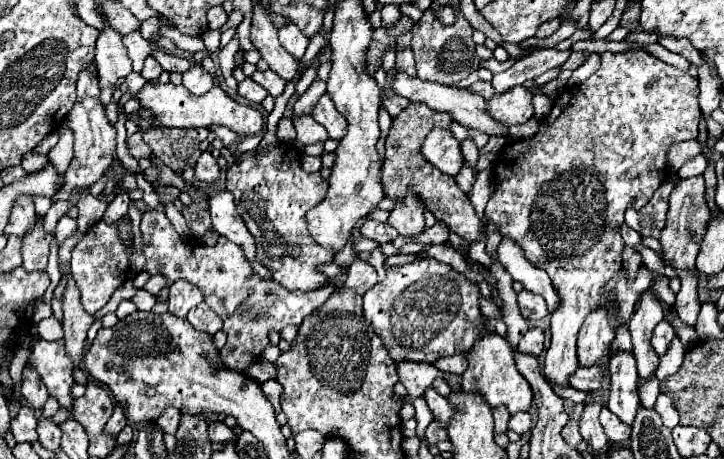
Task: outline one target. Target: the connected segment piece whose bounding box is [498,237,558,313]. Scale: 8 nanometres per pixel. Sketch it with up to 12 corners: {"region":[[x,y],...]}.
{"region":[[502,237],[498,259],[524,289],[558,307],[556,289],[546,271],[526,259],[522,247]]}

